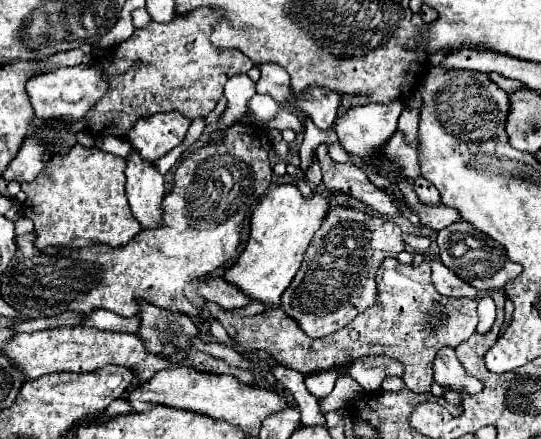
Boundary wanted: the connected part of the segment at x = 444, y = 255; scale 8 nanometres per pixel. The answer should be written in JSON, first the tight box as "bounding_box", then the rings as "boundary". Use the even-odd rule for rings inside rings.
{"bounding_box":[438,222,522,290],"boundary":[[[456,222],[444,230],[438,232],[440,236],[440,260],[444,266],[448,266],[456,276],[460,276],[462,280],[466,280],[468,284],[472,284],[474,288],[478,290],[498,290],[498,288],[504,288],[510,280],[514,280],[520,272],[522,272],[522,266],[512,262],[504,248],[500,244],[496,244],[490,236],[482,234],[480,230],[476,230],[472,224],[468,222]],[[454,236],[476,236],[480,238],[480,246],[478,248],[470,248],[468,244],[458,244],[454,240]]]}

